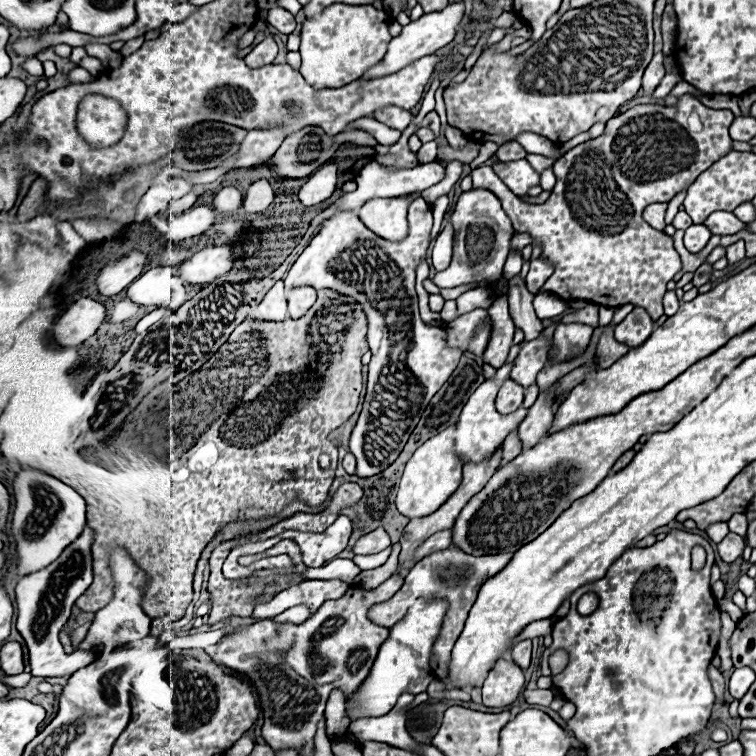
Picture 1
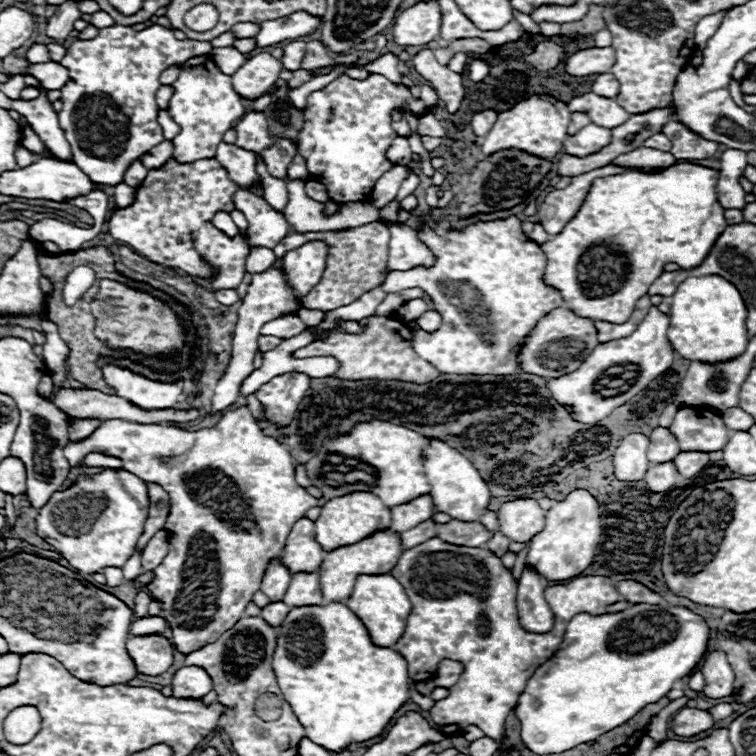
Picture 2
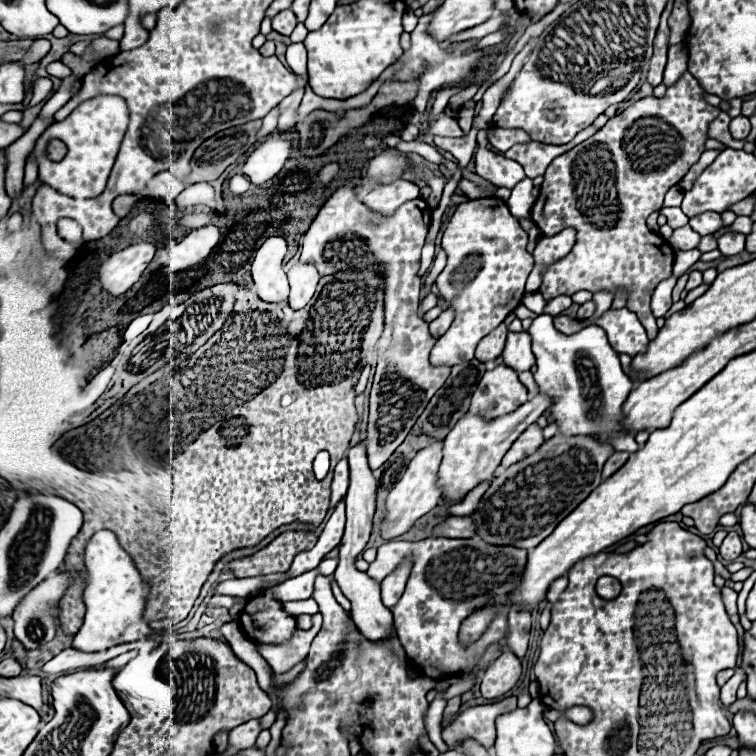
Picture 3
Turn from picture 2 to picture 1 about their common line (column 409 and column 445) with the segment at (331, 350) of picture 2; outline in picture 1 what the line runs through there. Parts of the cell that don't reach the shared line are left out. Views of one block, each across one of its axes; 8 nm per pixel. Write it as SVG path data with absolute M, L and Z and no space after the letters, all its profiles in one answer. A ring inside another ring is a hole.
M414 200L410 204L408 214L410 232L402 242L386 242L374 232L370 232L354 212L336 212L332 218L322 222L320 232L312 238L308 248L300 254L300 258L290 268L284 284L288 290L300 286L312 286L316 290L336 290L344 296L354 298L368 320L368 344L372 350L372 362L368 364L368 390L366 400L362 404L360 418L350 436L350 452L356 456L356 476L368 478L386 470L402 452L402 446L410 438L412 430L416 428L424 408L428 406L430 398L442 388L442 384L450 378L458 360L462 356L460 348L450 348L446 344L446 328L426 324L418 314L418 300L414 292L414 276L416 266L426 260L426 250L430 246L430 232L432 232L432 208L422 200Z

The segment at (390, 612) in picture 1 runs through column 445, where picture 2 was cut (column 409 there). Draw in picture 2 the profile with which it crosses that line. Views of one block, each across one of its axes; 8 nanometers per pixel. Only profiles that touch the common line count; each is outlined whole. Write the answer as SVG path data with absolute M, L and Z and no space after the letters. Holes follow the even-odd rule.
M430 538L410 550L404 550L398 564L390 572L404 588L406 596L412 602L412 614L406 624L406 632L402 640L396 644L396 650L408 664L410 678L422 680L424 676L432 676L436 666L444 658L454 658L462 662L464 672L460 680L450 688L450 696L438 700L430 712L430 720L444 732L454 734L462 732L466 726L478 726L488 738L502 744L504 742L504 722L512 706L516 706L520 694L524 692L528 680L534 676L536 668L544 664L562 644L568 622L576 614L604 614L606 606L620 600L616 588L606 576L576 576L566 584L548 586L544 598L554 612L554 628L548 634L530 634L520 628L518 612L516 612L516 582L512 574L502 566L502 560L496 558L486 548L462 548L446 544L438 538Z

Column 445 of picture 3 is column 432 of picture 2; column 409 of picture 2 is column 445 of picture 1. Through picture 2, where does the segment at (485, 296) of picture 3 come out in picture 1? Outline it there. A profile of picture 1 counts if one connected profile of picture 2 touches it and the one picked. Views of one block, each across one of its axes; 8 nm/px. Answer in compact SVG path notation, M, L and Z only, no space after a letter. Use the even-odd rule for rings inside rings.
M472 188L468 192L462 192L454 206L452 226L456 230L452 264L444 272L438 272L432 282L438 288L452 288L474 280L482 286L498 282L502 278L502 268L510 250L510 236L514 236L514 228L510 224L510 218L500 208L500 200L484 188Z

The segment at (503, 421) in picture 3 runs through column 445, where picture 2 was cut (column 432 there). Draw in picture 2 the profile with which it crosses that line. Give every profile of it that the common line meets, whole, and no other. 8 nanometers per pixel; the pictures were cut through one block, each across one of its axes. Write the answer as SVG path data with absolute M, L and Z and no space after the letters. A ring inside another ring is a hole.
M430 440L430 448L426 450L426 476L430 480L430 496L434 500L434 506L448 514L454 520L462 520L462 522L476 522L482 518L480 510L486 510L490 504L490 490L486 486L486 482L480 478L480 474L474 470L474 466L460 456L458 452L454 452L448 444L440 442L440 440Z

